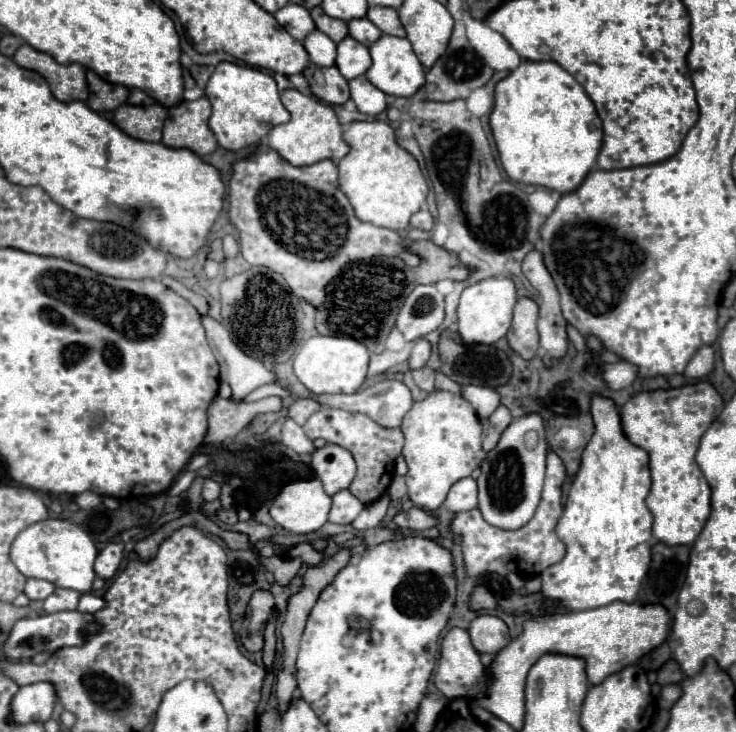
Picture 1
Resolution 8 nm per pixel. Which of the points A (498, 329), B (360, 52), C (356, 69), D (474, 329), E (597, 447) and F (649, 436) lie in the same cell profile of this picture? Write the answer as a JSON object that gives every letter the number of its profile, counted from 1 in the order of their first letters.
{"A":1,"B":2,"C":2,"D":1,"E":3,"F":4}

